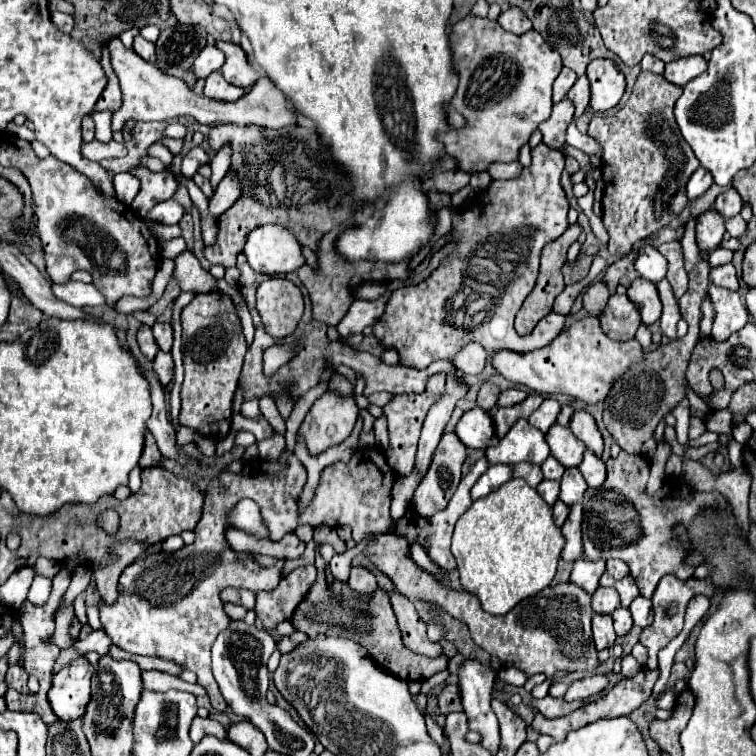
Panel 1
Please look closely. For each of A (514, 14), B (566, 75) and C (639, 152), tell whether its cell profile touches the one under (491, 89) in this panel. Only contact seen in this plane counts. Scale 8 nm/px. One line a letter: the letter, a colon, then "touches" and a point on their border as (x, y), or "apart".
A: touches (510, 31)
B: touches (552, 86)
C: apart

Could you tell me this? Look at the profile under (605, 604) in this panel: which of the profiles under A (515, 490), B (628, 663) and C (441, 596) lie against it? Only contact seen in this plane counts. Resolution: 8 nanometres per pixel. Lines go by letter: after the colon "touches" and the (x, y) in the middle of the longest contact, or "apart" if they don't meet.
A: apart
B: apart
C: touches (590, 604)

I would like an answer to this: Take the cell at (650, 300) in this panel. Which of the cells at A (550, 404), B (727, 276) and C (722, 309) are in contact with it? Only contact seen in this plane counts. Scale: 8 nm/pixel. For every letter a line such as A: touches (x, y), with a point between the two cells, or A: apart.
A: apart
B: apart
C: apart

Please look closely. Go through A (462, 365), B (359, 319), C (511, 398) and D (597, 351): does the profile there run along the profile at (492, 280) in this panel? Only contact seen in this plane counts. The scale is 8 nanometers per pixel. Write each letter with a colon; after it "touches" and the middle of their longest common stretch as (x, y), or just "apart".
A: touches (469, 343)
B: touches (383, 311)
C: apart
D: touches (529, 351)

